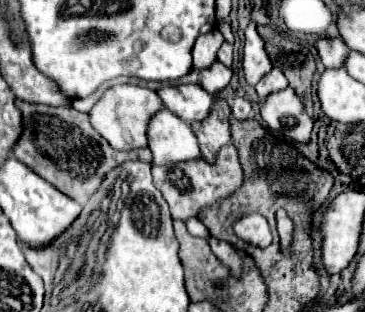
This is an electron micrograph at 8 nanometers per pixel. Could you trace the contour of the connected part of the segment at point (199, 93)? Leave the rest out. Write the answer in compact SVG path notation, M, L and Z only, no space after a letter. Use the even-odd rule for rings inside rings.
M180 84L180 86L164 86L156 90L162 98L164 108L180 116L184 122L204 120L212 106L212 96L196 84Z

